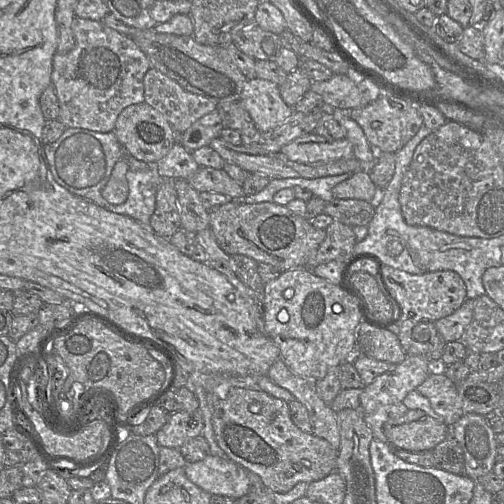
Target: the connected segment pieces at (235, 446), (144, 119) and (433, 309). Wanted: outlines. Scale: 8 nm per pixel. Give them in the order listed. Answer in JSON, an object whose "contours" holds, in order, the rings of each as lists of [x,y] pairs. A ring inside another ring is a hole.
{"contours":[[[[219,385],[210,393],[210,411],[215,440],[226,457],[259,476],[271,492],[288,492],[299,482],[317,481],[336,470],[338,450],[326,440],[298,429],[291,421],[288,403],[281,399],[260,390]]],[[[145,102],[123,109],[112,131],[126,154],[145,163],[155,163],[162,159],[176,142],[176,133],[168,121]]],[[[384,265],[383,280],[390,297],[399,307],[400,317],[398,323],[408,319],[435,322],[454,313],[467,299],[464,281],[456,272],[451,270],[415,275]]]]}

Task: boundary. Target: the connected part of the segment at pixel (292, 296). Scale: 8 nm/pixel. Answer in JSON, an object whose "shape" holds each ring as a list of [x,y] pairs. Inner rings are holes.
{"shape":[[[309,267],[284,271],[276,279],[263,284],[262,306],[264,331],[278,346],[283,363],[295,375],[308,380],[320,380],[330,369],[339,367],[356,353],[356,330],[360,325],[356,299],[338,285],[314,275]],[[281,310],[288,312],[289,321],[283,323],[277,319]]]}

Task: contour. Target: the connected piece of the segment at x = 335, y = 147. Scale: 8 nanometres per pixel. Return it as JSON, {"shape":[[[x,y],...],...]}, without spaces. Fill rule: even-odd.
{"shape":[[[315,133],[300,136],[281,148],[288,159],[302,164],[324,163],[355,158],[346,139],[332,139]]]}

